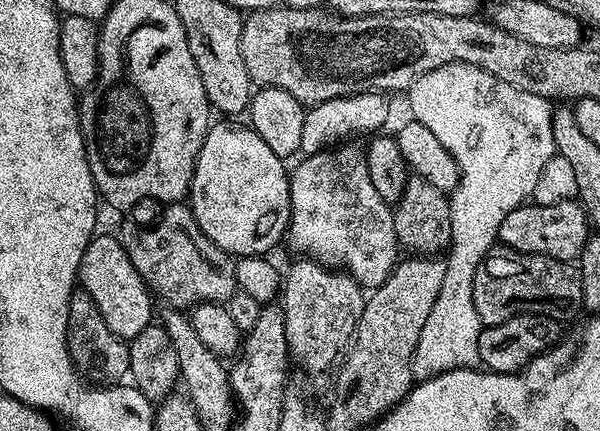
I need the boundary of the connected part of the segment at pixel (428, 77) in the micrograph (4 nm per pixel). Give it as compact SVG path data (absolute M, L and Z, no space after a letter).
M467 62L444 64L420 76L411 84L408 97L410 110L414 113L411 114L413 121L429 128L436 135L436 140L448 148L458 165L458 186L449 195L451 235L455 239L463 238L466 242L493 243L497 239L500 224L504 224L504 216L533 195L536 180L540 180L540 172L544 172L544 164L555 157L551 99L512 88L512 84L488 81L487 75Z

